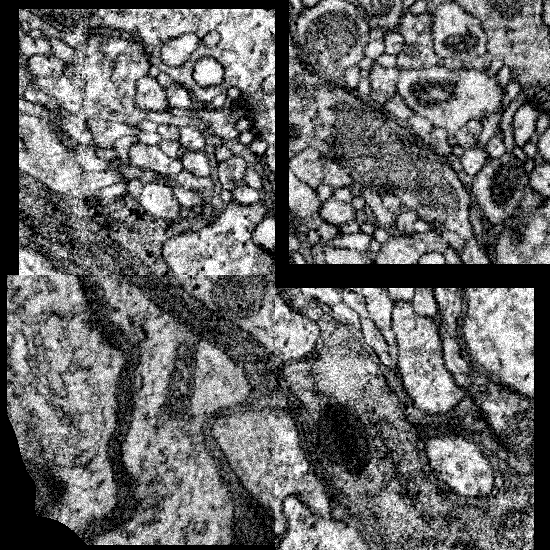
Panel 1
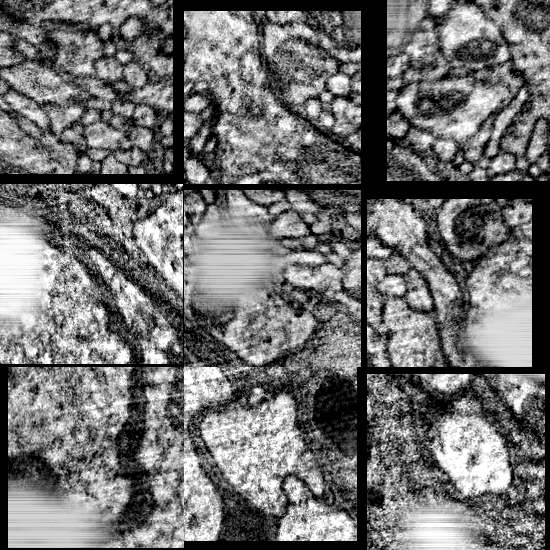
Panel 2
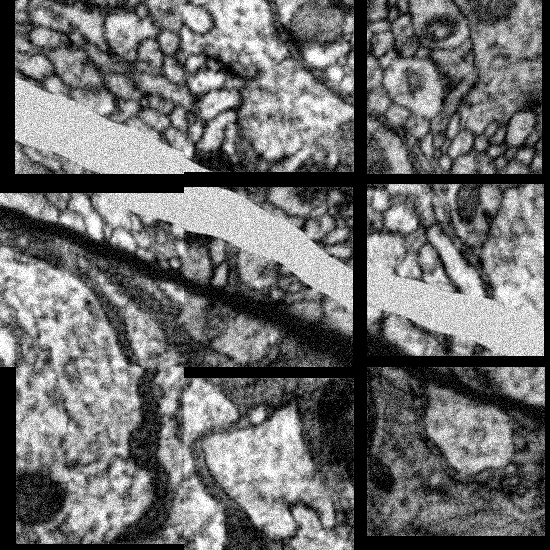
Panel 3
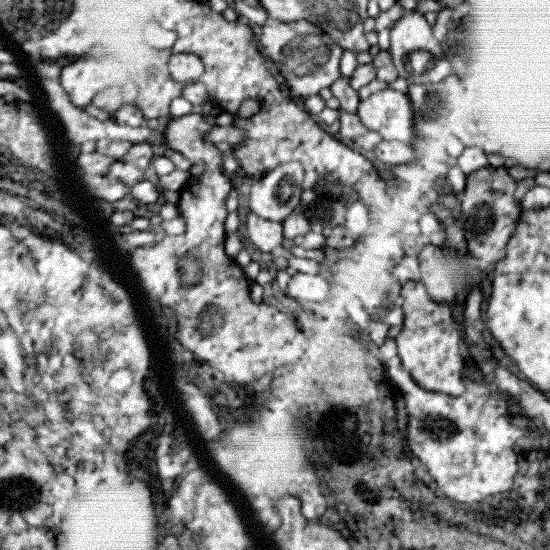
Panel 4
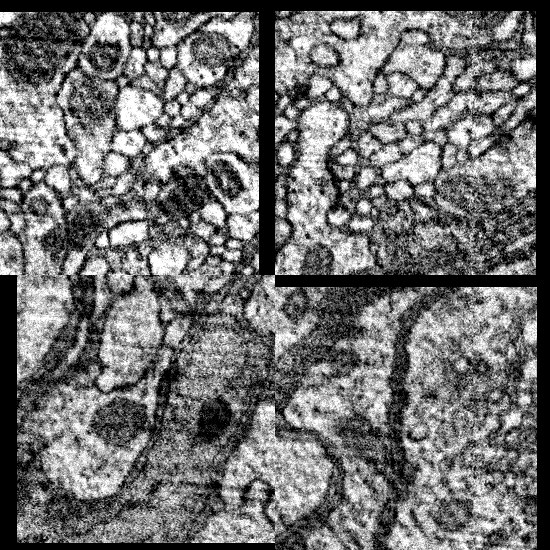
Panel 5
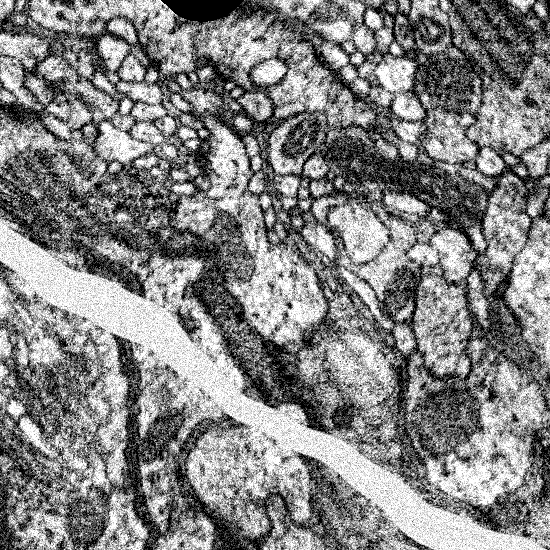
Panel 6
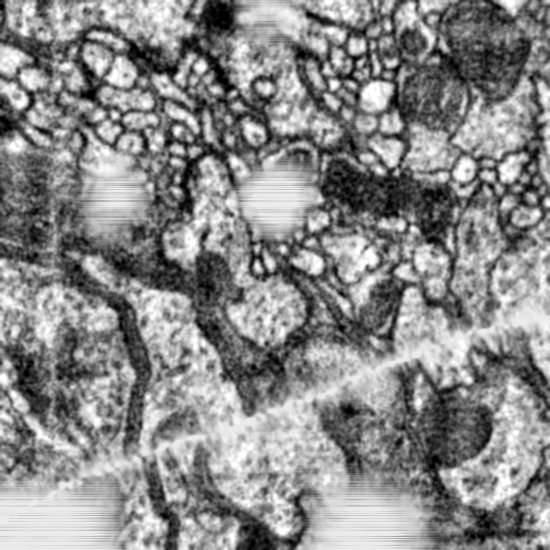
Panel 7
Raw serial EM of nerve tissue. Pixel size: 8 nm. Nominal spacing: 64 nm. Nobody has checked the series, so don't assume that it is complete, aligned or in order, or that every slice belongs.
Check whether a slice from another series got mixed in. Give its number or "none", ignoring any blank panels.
none

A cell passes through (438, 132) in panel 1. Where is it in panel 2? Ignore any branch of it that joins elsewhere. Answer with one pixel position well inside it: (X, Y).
(446, 149)

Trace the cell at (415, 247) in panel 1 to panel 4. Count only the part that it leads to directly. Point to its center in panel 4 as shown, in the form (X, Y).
(379, 291)

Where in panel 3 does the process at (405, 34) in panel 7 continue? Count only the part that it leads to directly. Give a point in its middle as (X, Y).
(437, 22)

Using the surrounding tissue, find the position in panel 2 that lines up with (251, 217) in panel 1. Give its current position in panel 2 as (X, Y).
(195, 211)

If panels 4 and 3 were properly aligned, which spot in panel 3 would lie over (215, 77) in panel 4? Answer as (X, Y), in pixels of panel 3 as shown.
(228, 33)

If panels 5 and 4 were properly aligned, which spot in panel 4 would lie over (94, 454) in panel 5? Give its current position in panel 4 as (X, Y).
(465, 459)

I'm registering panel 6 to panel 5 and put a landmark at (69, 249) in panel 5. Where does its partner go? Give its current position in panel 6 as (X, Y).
(480, 227)

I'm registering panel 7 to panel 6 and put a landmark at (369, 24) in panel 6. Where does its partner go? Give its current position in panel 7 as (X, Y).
(350, 53)

